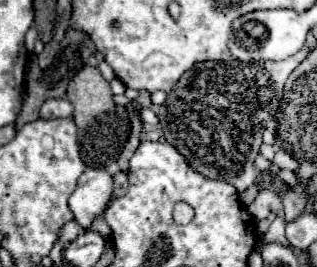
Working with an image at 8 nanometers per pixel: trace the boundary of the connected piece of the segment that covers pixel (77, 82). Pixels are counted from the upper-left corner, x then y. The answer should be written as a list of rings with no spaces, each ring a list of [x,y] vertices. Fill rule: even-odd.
[[[84,66],[68,84],[66,98],[74,106],[72,118],[78,126],[78,144],[80,144],[80,154],[82,154],[84,164],[88,168],[106,168],[112,162],[116,162],[122,152],[124,142],[128,140],[130,120],[128,120],[126,108],[116,106],[112,102],[110,86],[102,78],[102,74],[92,66]]]

